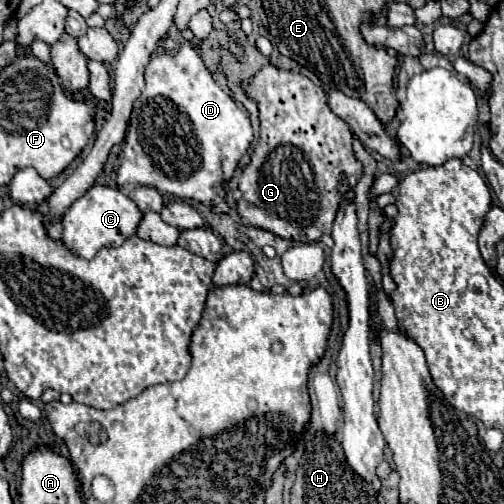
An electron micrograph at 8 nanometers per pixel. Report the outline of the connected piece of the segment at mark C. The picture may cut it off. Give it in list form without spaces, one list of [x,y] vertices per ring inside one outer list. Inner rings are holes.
[[[92,186],[82,198],[78,198],[68,212],[64,214],[64,232],[62,242],[78,256],[90,260],[96,256],[100,248],[116,248],[124,244],[126,238],[136,234],[136,228],[142,220],[142,210],[136,206],[136,202],[126,196],[120,188],[110,186]]]

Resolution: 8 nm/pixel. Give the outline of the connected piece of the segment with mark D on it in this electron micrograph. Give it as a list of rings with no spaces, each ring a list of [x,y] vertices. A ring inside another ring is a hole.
[[[184,42],[176,54],[154,54],[146,66],[146,86],[140,98],[134,102],[116,182],[120,188],[126,188],[128,184],[152,186],[176,198],[198,200],[216,214],[228,214],[230,206],[226,202],[226,182],[234,176],[240,158],[250,150],[252,142],[254,130],[248,114],[242,112],[236,102],[216,84],[200,54]]]

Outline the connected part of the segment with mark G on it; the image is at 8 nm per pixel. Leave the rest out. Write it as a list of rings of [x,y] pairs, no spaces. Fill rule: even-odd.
[[[274,66],[262,68],[248,86],[248,94],[258,102],[260,110],[260,140],[250,158],[250,164],[240,176],[240,192],[244,198],[238,200],[240,220],[248,226],[270,230],[286,240],[316,242],[322,234],[332,232],[332,224],[340,204],[344,202],[338,186],[342,174],[350,186],[348,196],[354,198],[354,186],[362,174],[362,164],[352,152],[352,132],[348,124],[338,118],[328,106],[328,94],[322,86],[316,86],[304,74],[278,70]]]

